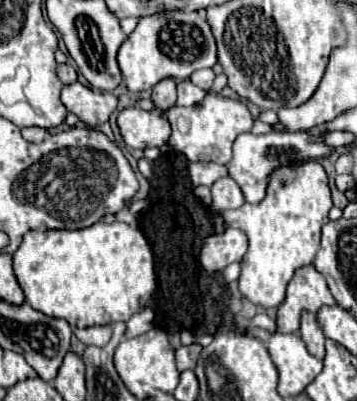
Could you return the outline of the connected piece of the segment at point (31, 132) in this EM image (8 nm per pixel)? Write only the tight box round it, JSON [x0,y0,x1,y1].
[23,126,47,142]

